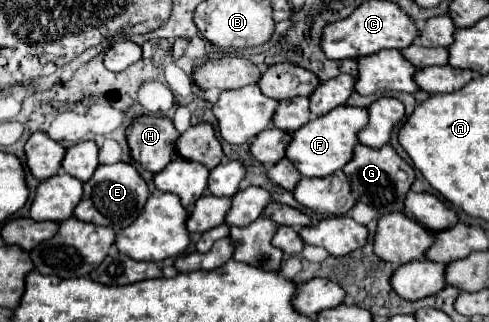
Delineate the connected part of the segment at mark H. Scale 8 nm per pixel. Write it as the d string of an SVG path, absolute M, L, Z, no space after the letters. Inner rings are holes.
M137 116L127 126L125 138L131 158L157 174L169 164L179 132L165 116Z

